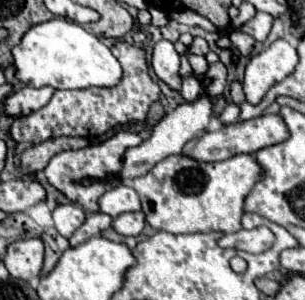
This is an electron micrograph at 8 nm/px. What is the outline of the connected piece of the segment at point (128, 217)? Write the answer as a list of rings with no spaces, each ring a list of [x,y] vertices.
[[[137,211],[137,213],[123,213],[123,215],[119,215],[113,221],[113,229],[119,235],[125,235],[125,237],[137,237],[137,235],[141,235],[143,225],[145,225],[145,215],[141,211]]]

